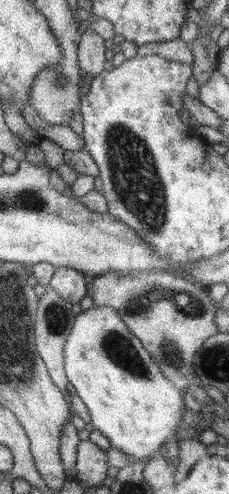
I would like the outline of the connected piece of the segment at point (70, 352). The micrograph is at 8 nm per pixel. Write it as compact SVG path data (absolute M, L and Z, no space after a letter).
M94 306L91 309L82 311L75 317L70 336L66 339L64 345L64 366L67 379L70 384L73 384L78 396L80 396L83 403L88 407L88 412L91 416L91 422L94 428L108 438L111 448L117 448L118 450L129 454L133 460L148 461L155 454L159 454L160 447L167 442L167 440L170 441L175 438L175 434L177 434L177 430L180 426L183 410L186 407L184 401L182 401L182 394L178 390L178 387L173 382L170 382L170 379L165 377L165 374L158 366L158 363L150 358L150 354L144 350L144 345L139 341L139 338L135 334L130 332L126 323L119 317L119 313L110 306Z

